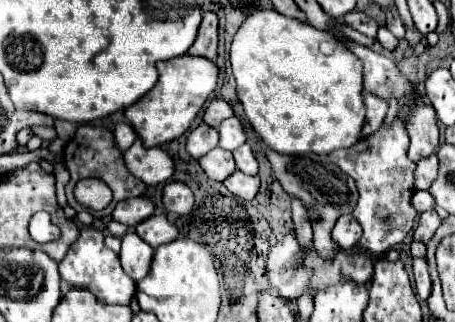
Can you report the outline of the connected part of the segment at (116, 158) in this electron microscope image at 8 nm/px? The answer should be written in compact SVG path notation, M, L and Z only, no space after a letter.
M79 125L75 137L73 137L73 139L65 145L65 149L63 149L63 163L65 163L65 167L67 167L69 173L71 173L71 181L69 181L67 187L65 187L67 203L69 203L77 213L83 211L83 205L79 205L79 203L75 201L75 197L73 197L73 187L75 187L75 183L77 183L79 179L83 179L83 177L97 177L97 179L103 179L103 181L111 187L111 191L113 191L113 201L109 203L109 207L103 209L103 211L91 211L93 217L107 217L107 215L111 215L111 211L115 209L115 203L117 203L117 201L123 201L123 199L127 199L127 197L139 197L139 195L143 195L145 189L147 189L139 179L133 179L133 177L131 177L131 173L127 171L127 167L125 167L125 163L123 163L123 155L117 151L117 147L115 147L115 143L113 143L113 133L111 133L109 129L105 129L105 127Z

